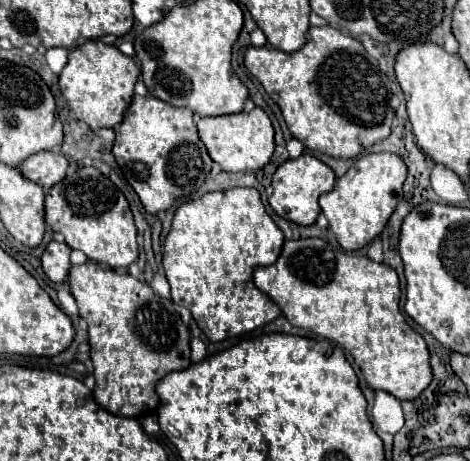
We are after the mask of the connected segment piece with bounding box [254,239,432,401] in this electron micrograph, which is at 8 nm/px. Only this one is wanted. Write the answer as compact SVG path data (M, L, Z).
M300 239L286 241L274 265L256 267L254 283L282 309L284 317L294 327L310 329L350 351L354 361L362 369L364 379L374 391L386 391L400 401L414 401L432 383L430 351L422 335L408 327L398 309L400 281L392 267L384 263L374 263L368 257L342 253L328 245L324 239Z

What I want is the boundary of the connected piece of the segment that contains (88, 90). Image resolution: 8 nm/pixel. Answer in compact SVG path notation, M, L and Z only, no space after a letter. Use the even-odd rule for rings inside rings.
M100 39L86 41L68 55L68 63L60 73L60 89L76 119L88 123L92 129L116 127L124 119L124 111L134 95L134 85L140 77L140 67L132 57L116 51L116 47Z

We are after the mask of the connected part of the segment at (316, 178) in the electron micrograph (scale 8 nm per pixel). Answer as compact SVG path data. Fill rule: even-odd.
M304 153L298 159L288 159L286 163L282 163L274 177L272 177L272 195L270 195L270 207L286 221L292 221L296 225L314 225L316 217L320 215L320 205L318 205L318 197L322 193L328 193L330 187L336 185L336 175L334 171L324 165L322 161L318 161L316 157Z

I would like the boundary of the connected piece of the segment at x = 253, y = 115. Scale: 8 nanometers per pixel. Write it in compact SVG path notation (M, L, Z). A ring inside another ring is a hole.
M254 107L252 111L242 111L238 115L222 115L222 117L202 117L198 119L198 133L204 145L208 147L210 157L224 169L234 173L256 173L266 167L274 153L274 127L270 117Z

